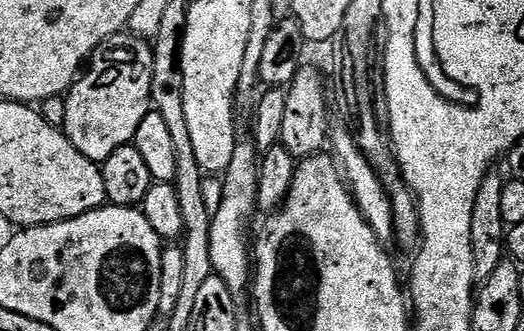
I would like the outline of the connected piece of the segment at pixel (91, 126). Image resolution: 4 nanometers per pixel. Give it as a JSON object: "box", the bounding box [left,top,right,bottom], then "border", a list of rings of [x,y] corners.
{"box":[65,31,154,163],"border":[[[129,31],[112,35],[104,44],[94,50],[84,72],[70,86],[65,94],[66,137],[88,159],[99,163],[108,159],[112,151],[131,144],[136,135],[136,127],[140,127],[140,119],[152,111],[150,92],[154,89],[154,53],[150,50],[149,40],[135,37]]]}

